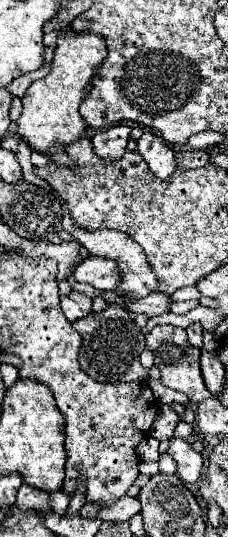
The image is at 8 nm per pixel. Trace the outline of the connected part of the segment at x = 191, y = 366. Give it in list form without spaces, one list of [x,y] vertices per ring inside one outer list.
[[[154,326],[146,336],[146,348],[154,354],[154,366],[160,370],[160,380],[164,386],[178,390],[188,396],[190,404],[198,404],[208,400],[212,394],[204,388],[204,380],[200,374],[200,350],[188,344],[186,332],[176,326]]]

